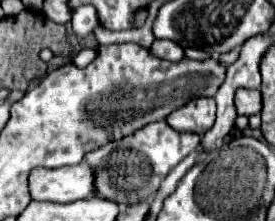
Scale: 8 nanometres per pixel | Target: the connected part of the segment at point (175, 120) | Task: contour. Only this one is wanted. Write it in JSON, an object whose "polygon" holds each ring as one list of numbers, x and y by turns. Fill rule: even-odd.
{"polygon":[[193,98,169,114,167,124,177,132,205,134,215,122,215,98]]}

